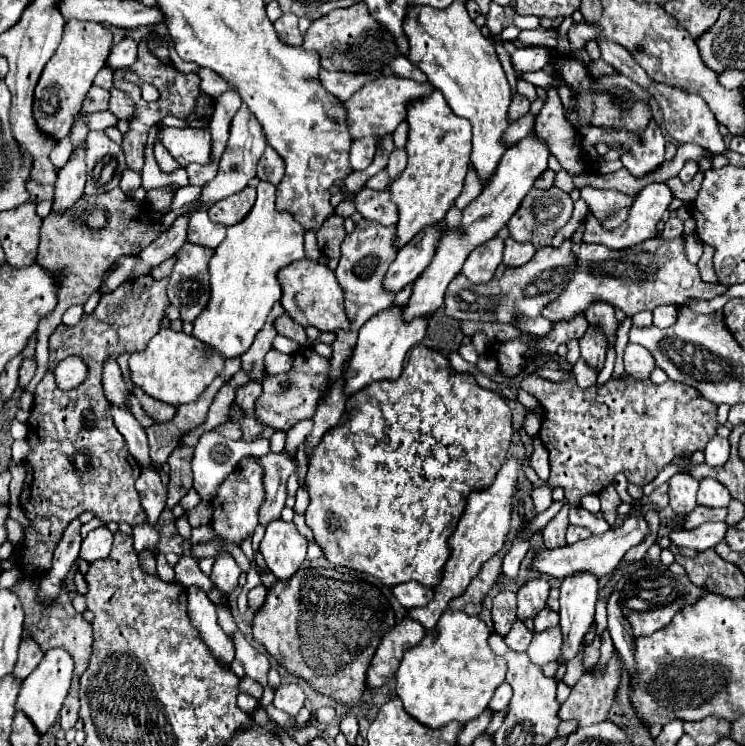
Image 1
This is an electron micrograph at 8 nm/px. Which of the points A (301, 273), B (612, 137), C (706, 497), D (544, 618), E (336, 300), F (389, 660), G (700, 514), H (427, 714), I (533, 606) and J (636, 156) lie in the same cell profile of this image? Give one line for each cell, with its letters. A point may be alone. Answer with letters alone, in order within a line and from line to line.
A E
B J
C
D
F
G
H
I

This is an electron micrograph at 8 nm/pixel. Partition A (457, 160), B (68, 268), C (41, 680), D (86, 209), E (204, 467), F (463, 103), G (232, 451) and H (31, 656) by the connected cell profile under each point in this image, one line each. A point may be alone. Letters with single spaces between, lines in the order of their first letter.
A
B D
C
E G
F
H

